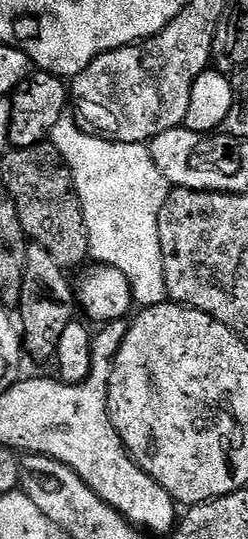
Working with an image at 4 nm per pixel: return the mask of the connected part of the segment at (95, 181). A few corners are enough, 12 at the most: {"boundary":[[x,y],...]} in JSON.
{"boundary":[[71,115],[49,141],[70,167],[90,258],[127,277],[136,306],[168,295],[148,146]]}

